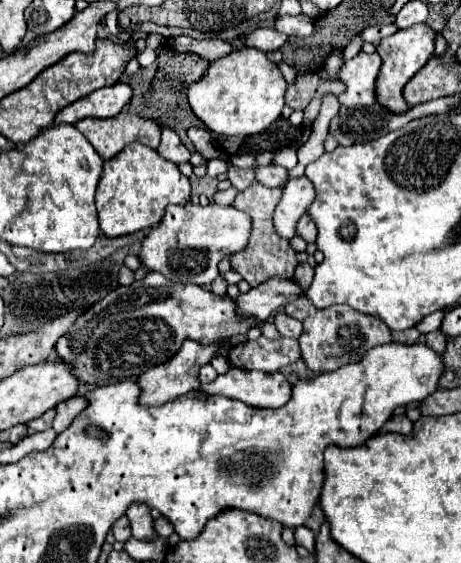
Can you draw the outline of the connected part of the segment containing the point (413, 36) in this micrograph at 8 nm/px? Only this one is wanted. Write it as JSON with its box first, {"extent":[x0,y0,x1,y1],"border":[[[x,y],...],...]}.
{"extent":[376,24,434,114],"border":[[[414,24],[406,30],[398,30],[396,34],[384,38],[378,44],[378,54],[382,58],[382,66],[380,66],[380,74],[376,78],[376,100],[380,106],[384,106],[388,112],[392,114],[404,114],[410,106],[406,104],[406,100],[402,98],[402,90],[406,86],[406,82],[430,60],[430,56],[434,54],[434,30],[428,28],[426,24]]]}

